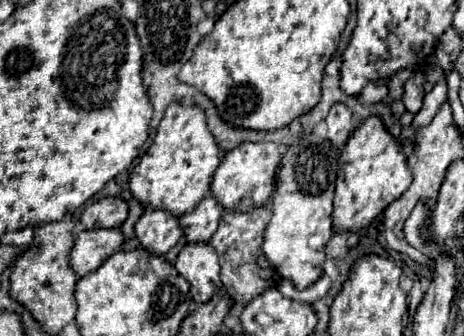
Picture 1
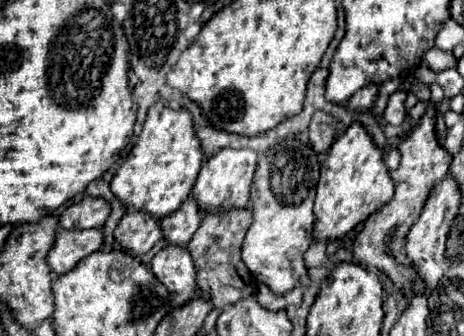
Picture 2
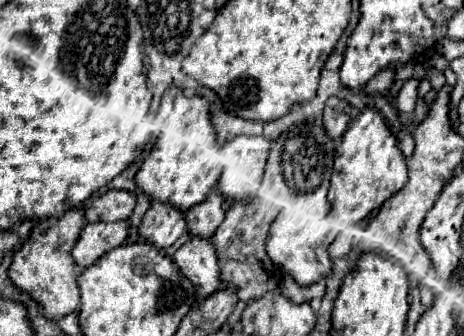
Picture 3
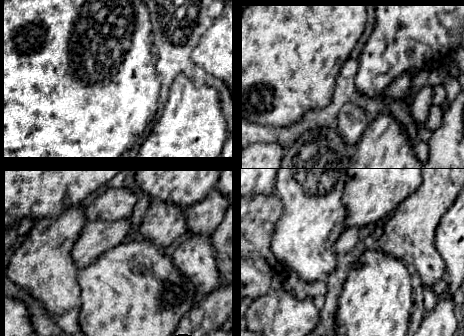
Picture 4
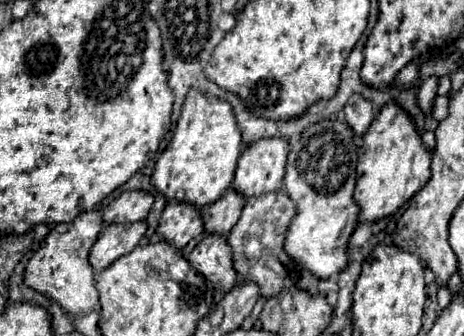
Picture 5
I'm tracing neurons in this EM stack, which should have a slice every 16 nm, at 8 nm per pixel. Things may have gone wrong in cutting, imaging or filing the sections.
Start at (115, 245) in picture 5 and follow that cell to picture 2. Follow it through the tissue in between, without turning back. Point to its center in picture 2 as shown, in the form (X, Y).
(71, 246)

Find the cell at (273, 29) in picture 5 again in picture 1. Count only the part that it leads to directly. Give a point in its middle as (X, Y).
(264, 66)

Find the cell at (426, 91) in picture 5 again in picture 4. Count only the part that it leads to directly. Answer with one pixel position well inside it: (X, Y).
(422, 103)

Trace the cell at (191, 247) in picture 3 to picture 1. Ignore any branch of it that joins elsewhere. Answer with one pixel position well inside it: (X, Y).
(198, 263)

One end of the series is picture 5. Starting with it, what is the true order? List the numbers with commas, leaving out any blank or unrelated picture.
5, 4, 3, 2, 1

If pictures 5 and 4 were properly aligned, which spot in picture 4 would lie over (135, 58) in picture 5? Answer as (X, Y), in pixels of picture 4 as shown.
(124, 40)

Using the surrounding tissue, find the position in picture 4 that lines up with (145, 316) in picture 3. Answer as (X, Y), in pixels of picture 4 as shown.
(144, 316)

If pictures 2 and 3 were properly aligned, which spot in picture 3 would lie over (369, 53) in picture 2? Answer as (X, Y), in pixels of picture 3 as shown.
(383, 40)

